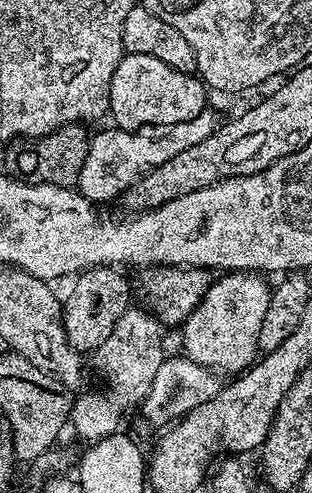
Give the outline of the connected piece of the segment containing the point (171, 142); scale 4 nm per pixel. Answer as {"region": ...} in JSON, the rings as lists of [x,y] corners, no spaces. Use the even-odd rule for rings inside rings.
{"region":[[[207,108],[189,121],[176,125],[145,126],[137,131],[121,130],[109,127],[90,138],[85,162],[78,175],[76,188],[91,202],[101,205],[103,201],[115,200],[128,188],[153,168],[160,167],[183,153],[192,145],[205,141],[219,126],[219,120],[212,108]]]}

